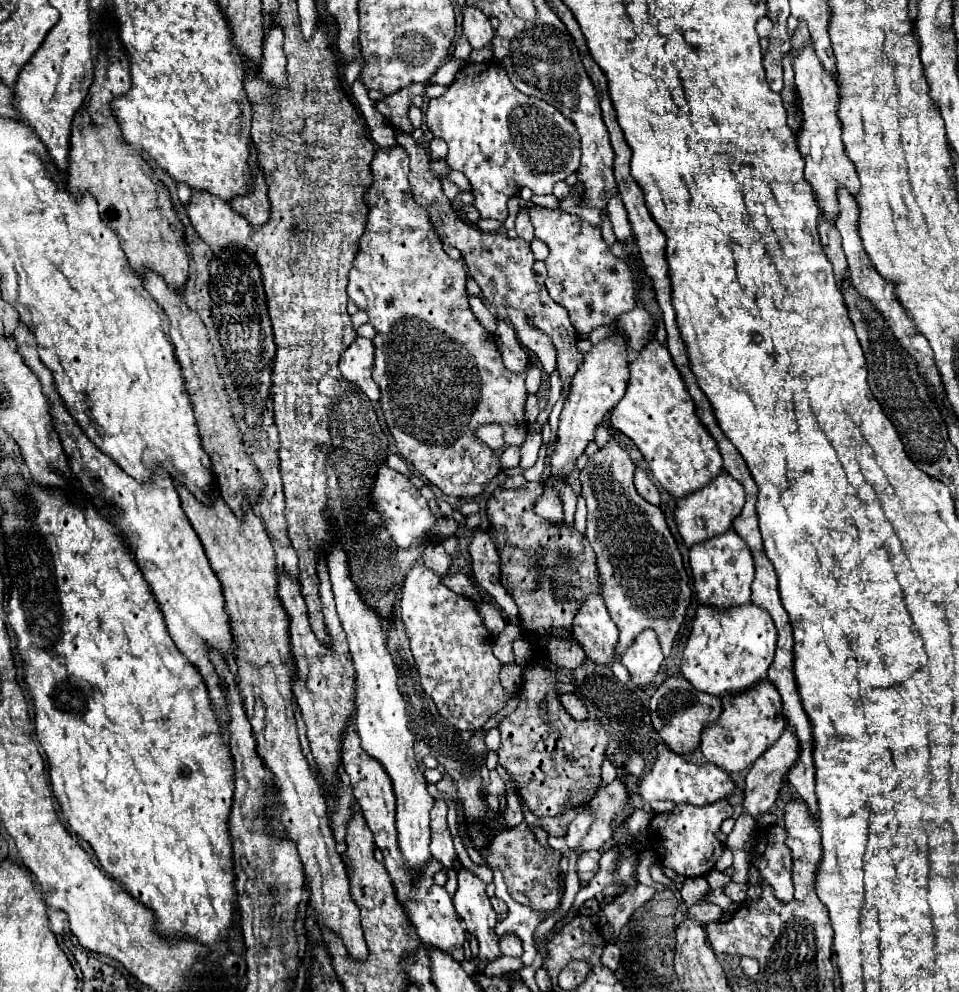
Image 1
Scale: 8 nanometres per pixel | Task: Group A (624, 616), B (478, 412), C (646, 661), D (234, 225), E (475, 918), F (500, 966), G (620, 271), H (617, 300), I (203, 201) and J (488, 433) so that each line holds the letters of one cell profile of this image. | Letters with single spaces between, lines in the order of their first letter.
A
B
C
D I
E
F
G H
J

